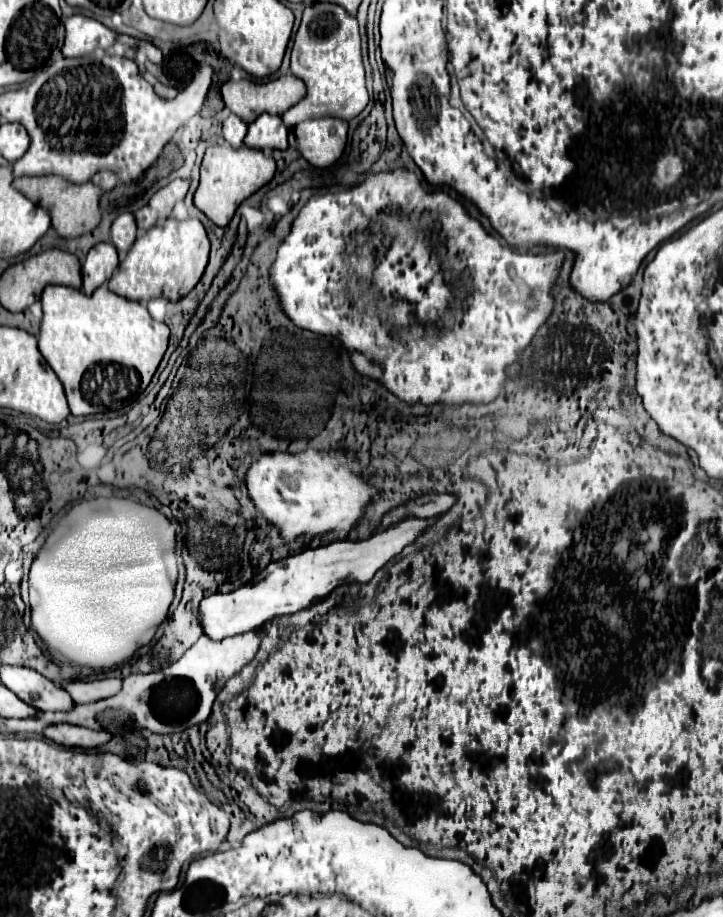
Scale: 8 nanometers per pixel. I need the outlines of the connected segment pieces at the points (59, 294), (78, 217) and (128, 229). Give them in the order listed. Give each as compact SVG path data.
M104 284L92 296L84 296L84 292L68 286L48 286L42 292L42 310L44 310L44 318L42 318L38 348L44 360L60 378L66 390L70 412L74 416L112 412L132 404L150 384L168 348L170 328L164 322L152 320L146 306L110 292Z
M24 176L24 178L16 178L12 182L12 186L18 192L22 192L28 200L32 200L34 204L48 210L50 220L52 220L52 228L56 230L56 234L60 238L78 238L82 234L88 234L100 222L100 208L98 208L100 188L96 188L92 182L68 184L66 180L60 180L56 176L36 176L36 178Z
M124 212L112 224L112 244L116 246L120 260L126 258L126 254L128 254L130 246L134 244L134 240L136 240L134 216L130 212Z

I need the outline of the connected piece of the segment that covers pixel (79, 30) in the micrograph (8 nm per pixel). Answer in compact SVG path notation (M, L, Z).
M82 14L66 18L66 38L62 46L62 54L66 58L86 56L96 48L108 50L114 42L116 42L116 32L112 32L104 24Z

